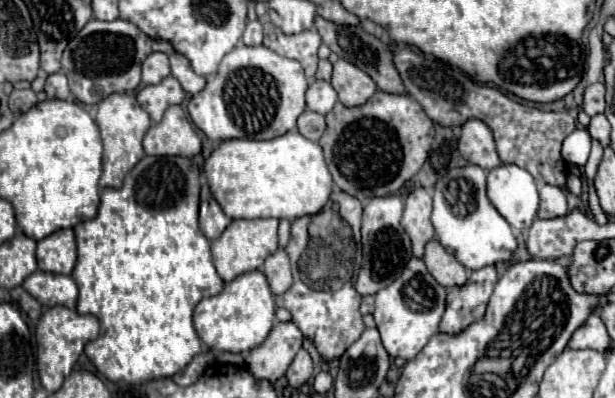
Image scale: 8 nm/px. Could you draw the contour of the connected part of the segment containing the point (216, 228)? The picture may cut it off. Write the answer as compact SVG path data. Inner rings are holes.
M211 197L207 201L201 203L201 211L199 211L199 227L203 231L203 235L207 239L217 239L225 227L231 223L231 219L223 213L221 205Z

